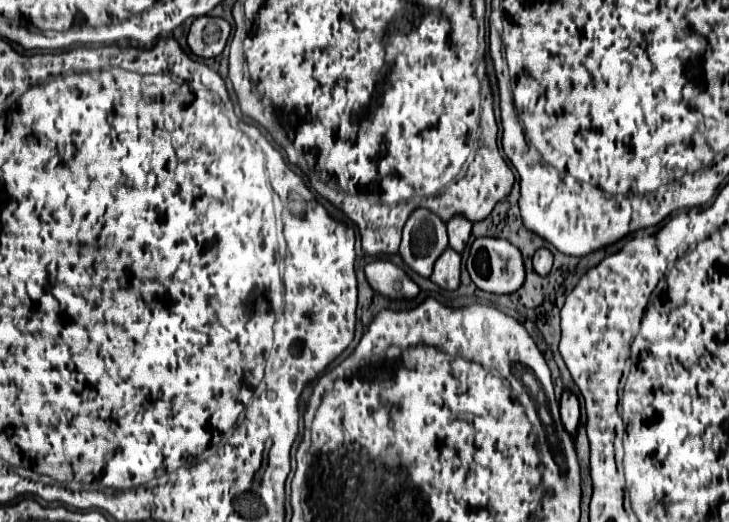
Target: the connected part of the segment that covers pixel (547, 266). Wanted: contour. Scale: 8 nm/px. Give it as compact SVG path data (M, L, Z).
M545 247L537 249L535 255L533 255L533 267L535 267L535 271L537 271L539 275L547 275L547 273L551 271L551 265L553 265L553 255L551 255L551 251L545 249Z

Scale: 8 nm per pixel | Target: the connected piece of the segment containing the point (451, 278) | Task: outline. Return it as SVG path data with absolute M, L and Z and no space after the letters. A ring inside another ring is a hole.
M447 249L435 263L435 269L433 269L433 275L431 275L431 281L435 285L439 285L441 289L447 289L447 291L455 291L459 287L459 281L461 281L461 273L459 273L459 267L461 267L461 257L457 253L453 253L451 249Z

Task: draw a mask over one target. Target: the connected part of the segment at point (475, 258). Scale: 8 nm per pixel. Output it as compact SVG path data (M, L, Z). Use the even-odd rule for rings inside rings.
M479 237L473 241L469 259L467 259L467 271L473 279L473 283L487 293L497 293L497 295L509 295L521 289L525 283L525 265L523 265L523 255L521 251L511 245L505 239L493 239L493 237Z

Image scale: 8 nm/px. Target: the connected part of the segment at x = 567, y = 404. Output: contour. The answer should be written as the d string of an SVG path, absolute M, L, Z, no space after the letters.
M565 389L563 397L561 397L561 421L565 431L575 439L577 437L577 427L579 427L579 401L577 397Z

